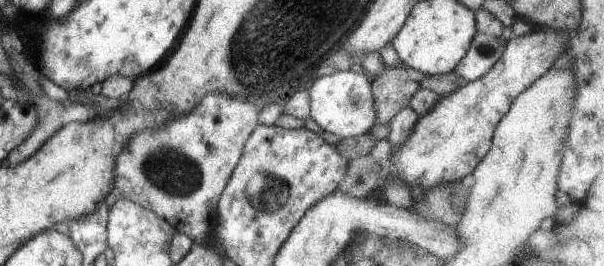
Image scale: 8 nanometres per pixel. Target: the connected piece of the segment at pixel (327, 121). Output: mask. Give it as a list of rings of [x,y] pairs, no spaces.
[[[337,71],[313,82],[309,88],[310,116],[324,131],[340,136],[359,137],[378,122],[371,82],[363,72]]]

